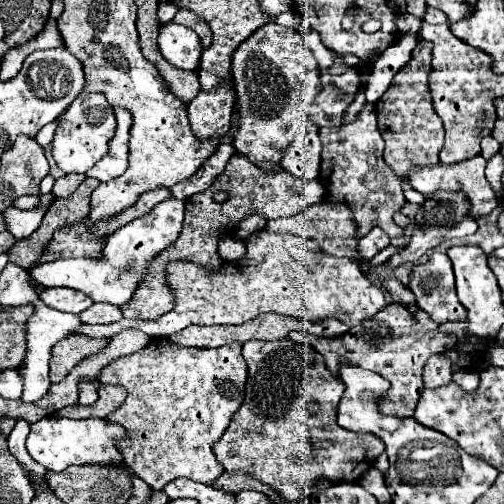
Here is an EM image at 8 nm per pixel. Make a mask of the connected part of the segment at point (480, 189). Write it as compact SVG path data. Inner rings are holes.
M477 155L469 161L461 161L455 165L437 165L437 167L433 167L433 171L413 171L411 187L415 191L419 191L421 195L425 195L427 199L431 199L437 191L455 191L455 193L459 191L471 203L469 217L475 217L475 219L485 217L497 207L497 197L493 195L493 189L489 187L489 181L485 179L485 165L487 165L487 161L481 155Z

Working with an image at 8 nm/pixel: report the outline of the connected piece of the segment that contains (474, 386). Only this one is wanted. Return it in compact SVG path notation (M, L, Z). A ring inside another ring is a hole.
M455 371L453 383L457 383L465 393L475 393L479 389L479 373L477 371Z

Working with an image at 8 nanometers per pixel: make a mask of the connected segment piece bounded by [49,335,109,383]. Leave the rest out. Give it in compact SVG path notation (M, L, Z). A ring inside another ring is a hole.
M85 335L69 337L61 343L57 343L53 347L53 359L49 363L51 383L63 381L77 363L81 363L89 355L101 353L107 345L109 345L109 339L91 339Z

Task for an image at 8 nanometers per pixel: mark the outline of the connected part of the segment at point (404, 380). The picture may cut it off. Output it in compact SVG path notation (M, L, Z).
M403 303L385 305L379 313L365 319L361 327L363 327L363 335L369 337L367 341L359 339L359 333L355 327L351 327L347 333L337 337L319 337L319 335L309 335L307 331L291 331L289 337L315 347L325 357L325 363L335 377L339 377L341 373L341 359L347 359L349 365L357 365L361 369L379 373L383 379L391 383L387 395L379 399L379 411L395 417L411 417L415 411L417 399L423 391L421 371L423 371L425 359L429 359L429 355L433 353L447 351L449 347L453 347L453 337L441 335L437 331L437 323L429 317L429 313L425 313L419 307L415 313L411 313L411 309Z

